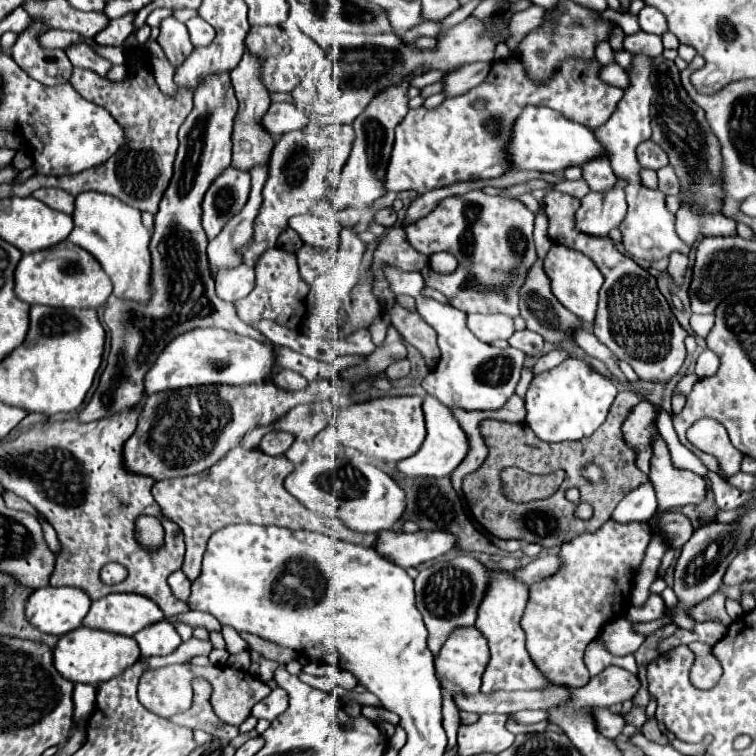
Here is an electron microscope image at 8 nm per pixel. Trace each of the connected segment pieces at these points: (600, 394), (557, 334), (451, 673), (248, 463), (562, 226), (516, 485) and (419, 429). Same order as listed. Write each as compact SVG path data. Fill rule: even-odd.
M571 358L553 370L535 374L525 394L525 422L545 442L581 440L585 436L591 436L605 422L615 396L617 388L609 376L599 374L593 366L589 366L583 360Z
M537 260L537 264L529 270L529 276L527 276L527 280L525 280L525 284L519 292L519 310L521 310L521 316L527 322L527 328L541 334L547 342L553 342L553 344L559 344L563 338L571 338L571 328L581 326L579 318L573 316L567 308L563 308L557 302L557 298L551 294L549 278L543 272L543 262L541 260Z
M463 626L455 628L449 638L445 640L445 646L441 648L439 656L435 658L435 670L441 686L447 690L463 692L463 694L477 694L481 688L481 676L489 664L489 648L485 636L475 626Z
M233 448L229 450L223 460L213 464L209 470L193 476L183 478L169 478L159 480L153 486L153 498L161 506L163 514L177 522L185 536L185 560L183 560L183 574L193 582L201 574L201 558L207 548L209 536L225 528L229 524L275 524L289 530L311 530L327 534L335 540L345 540L351 544L361 546L375 546L377 534L363 534L355 532L351 528L345 528L345 524L337 518L319 516L313 510L307 510L297 498L293 498L285 486L283 480L295 470L295 466L285 456L265 456L261 450L245 450L245 448Z
M549 190L545 194L545 214L549 218L549 238L555 244L579 250L589 256L601 270L605 282L599 292L599 306L595 318L595 336L619 358L625 360L639 378L645 380L669 380L681 368L685 360L685 338L687 332L679 326L673 316L665 296L659 292L655 278L635 264L631 258L623 256L611 238L597 240L595 236L581 236L573 228L573 216L579 208L579 200Z
M505 468L501 472L503 494L511 502L531 502L549 498L557 492L563 482L563 472L553 472L547 476L535 476L521 468Z
M385 396L351 404L339 410L331 424L335 426L343 446L361 450L385 462L399 462L413 456L425 440L425 418L419 396Z

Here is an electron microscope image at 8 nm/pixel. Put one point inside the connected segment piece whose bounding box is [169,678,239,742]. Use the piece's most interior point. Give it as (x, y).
(200, 716)

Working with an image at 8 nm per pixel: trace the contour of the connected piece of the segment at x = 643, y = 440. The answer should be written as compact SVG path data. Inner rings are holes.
M643 400L643 404L637 404L637 408L633 408L629 420L625 420L623 424L625 440L629 440L629 446L637 452L637 466L645 474L649 474L651 470L651 458L653 458L651 442L653 434L657 432L655 418L657 418L655 404Z

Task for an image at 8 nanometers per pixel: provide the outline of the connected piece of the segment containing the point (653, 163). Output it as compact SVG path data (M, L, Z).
M645 140L637 146L637 160L641 168L651 168L657 170L667 164L667 156L661 146L657 146L653 140Z

